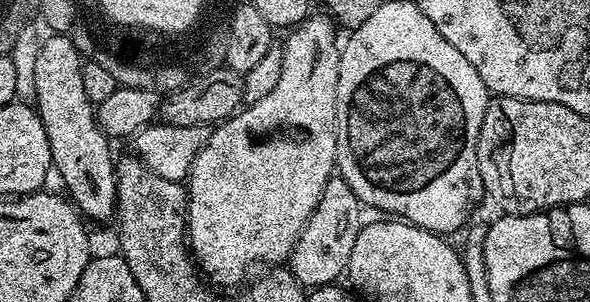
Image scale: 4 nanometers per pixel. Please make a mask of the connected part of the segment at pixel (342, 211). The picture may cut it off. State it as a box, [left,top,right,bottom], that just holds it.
[288,176,364,286]

